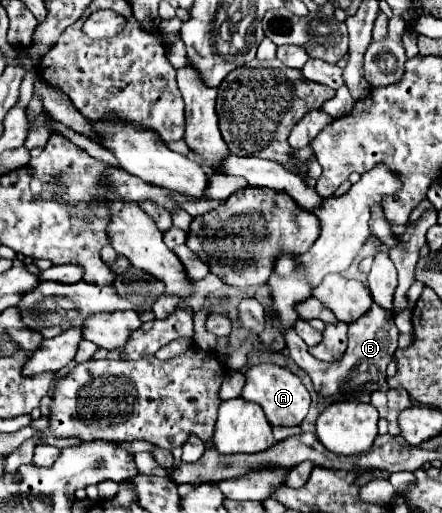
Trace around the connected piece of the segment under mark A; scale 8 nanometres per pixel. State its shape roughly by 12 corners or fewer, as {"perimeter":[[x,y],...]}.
{"perimeter":[[273,363],[245,371],[241,397],[271,425],[299,425],[309,411],[301,379]]}

